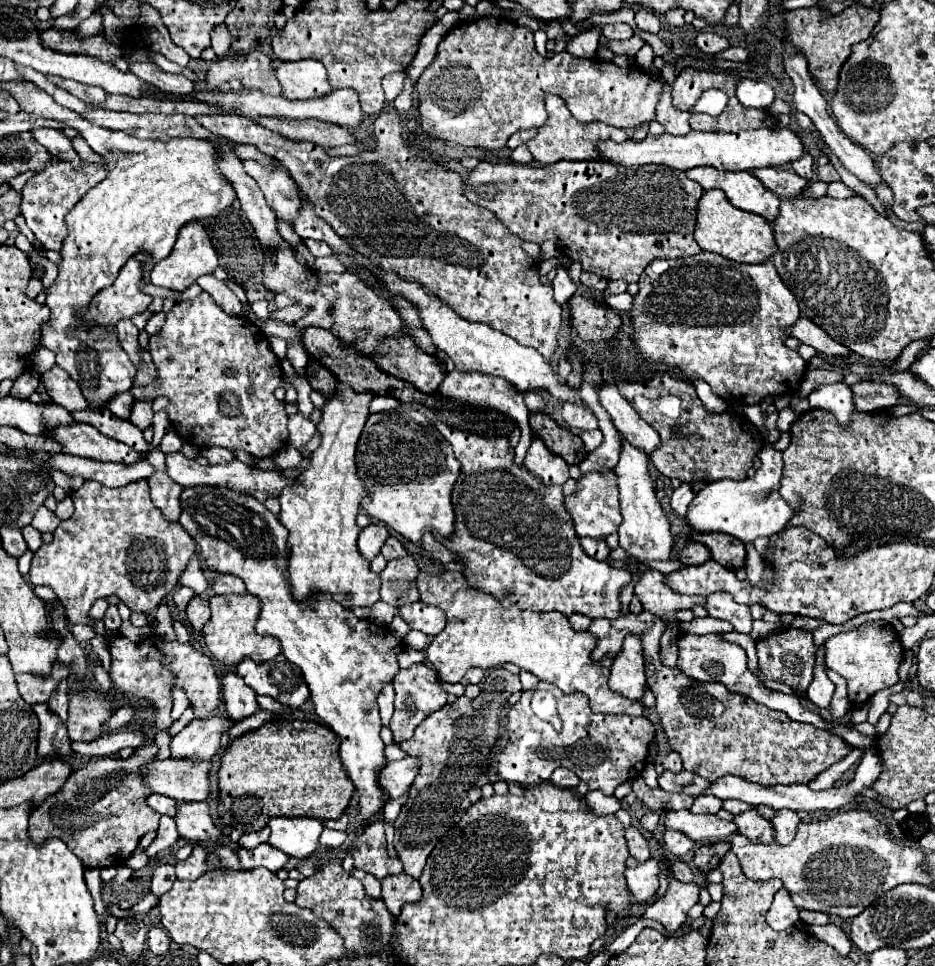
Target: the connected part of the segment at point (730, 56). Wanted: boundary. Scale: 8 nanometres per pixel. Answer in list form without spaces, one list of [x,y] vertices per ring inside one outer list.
[[[730,47],[730,49],[726,49],[724,53],[718,53],[716,57],[718,57],[718,59],[728,59],[728,61],[740,63],[748,61],[749,53],[742,47]]]

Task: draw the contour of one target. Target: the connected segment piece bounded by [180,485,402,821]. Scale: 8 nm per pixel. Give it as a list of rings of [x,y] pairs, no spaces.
[[[186,487],[180,493],[180,525],[186,533],[192,535],[192,539],[200,547],[200,555],[206,561],[210,571],[216,573],[230,573],[244,581],[246,589],[256,595],[262,603],[260,615],[256,621],[256,633],[260,635],[272,635],[280,641],[282,653],[298,665],[304,673],[304,679],[310,687],[310,699],[314,701],[318,717],[338,735],[340,739],[340,757],[344,763],[346,773],[350,775],[356,793],[360,797],[360,815],[362,821],[368,821],[380,807],[382,807],[382,789],[378,787],[378,775],[376,769],[384,767],[384,743],[380,739],[380,715],[376,697],[384,683],[390,683],[396,675],[398,667],[398,653],[402,651],[402,641],[392,635],[388,627],[374,625],[366,619],[356,619],[352,611],[340,607],[336,601],[330,599],[328,593],[316,593],[308,603],[298,603],[288,585],[288,531],[280,521],[252,495],[238,493],[232,489],[220,489],[220,487]]]

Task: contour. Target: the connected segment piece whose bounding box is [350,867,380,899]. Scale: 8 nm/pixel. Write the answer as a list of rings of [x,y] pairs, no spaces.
[[[354,867],[354,869],[350,871],[350,875],[362,881],[362,885],[366,887],[366,893],[368,893],[370,897],[374,897],[374,899],[378,899],[378,897],[380,897],[380,881],[376,881],[370,873],[360,871],[360,869],[356,869],[356,867]]]

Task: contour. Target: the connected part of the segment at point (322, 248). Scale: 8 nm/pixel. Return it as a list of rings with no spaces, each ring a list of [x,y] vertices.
[[[306,239],[304,245],[308,247],[308,251],[314,257],[324,257],[324,255],[332,255],[332,251],[328,251],[328,245],[324,245],[322,241],[314,241],[314,239]]]

